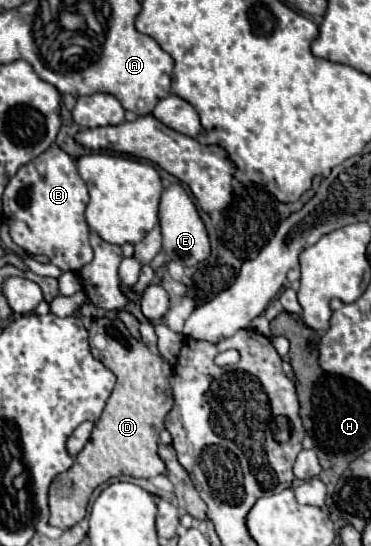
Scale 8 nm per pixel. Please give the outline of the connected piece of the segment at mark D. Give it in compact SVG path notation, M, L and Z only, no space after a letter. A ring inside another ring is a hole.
M104 316L92 322L90 328L90 350L92 354L116 376L116 386L106 402L106 408L96 422L88 444L76 456L76 462L70 470L58 474L52 480L48 504L50 504L50 524L56 528L72 528L86 516L86 506L90 494L102 482L116 476L134 476L134 478L152 478L164 474L166 466L158 456L158 436L164 430L164 418L170 412L172 388L170 376L172 370L154 354L144 342L132 338L128 328L116 316ZM96 334L104 334L108 338L108 346L104 350L94 348L92 340Z

